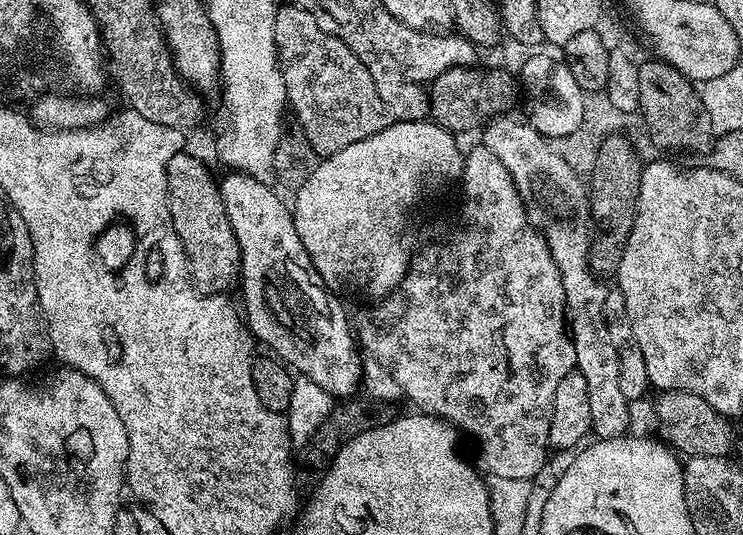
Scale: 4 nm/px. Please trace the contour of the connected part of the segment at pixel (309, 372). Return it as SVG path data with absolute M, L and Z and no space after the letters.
M235 170L227 173L225 180L219 181L220 197L230 218L234 238L238 238L240 247L240 279L238 292L244 295L242 315L249 332L257 341L265 344L273 357L279 358L285 365L291 366L303 379L318 382L334 398L348 398L362 380L362 356L358 351L358 340L353 325L348 325L348 316L340 305L341 297L325 288L316 275L310 254L302 246L302 238L294 230L292 209L275 192L272 184L258 182L244 172Z

